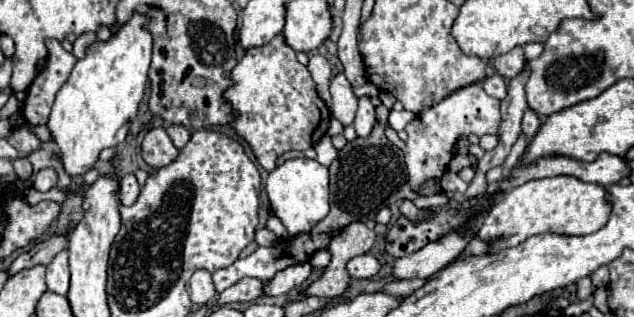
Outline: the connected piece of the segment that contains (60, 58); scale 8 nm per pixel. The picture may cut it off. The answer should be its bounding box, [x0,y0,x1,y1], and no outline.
[24,39,78,125]

